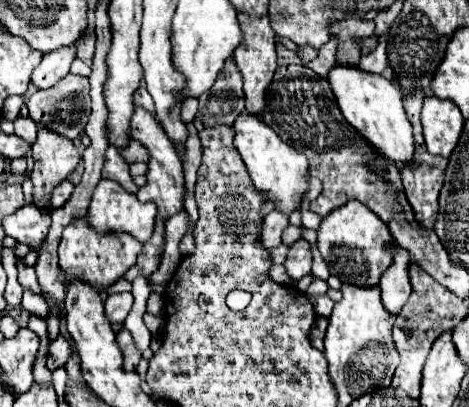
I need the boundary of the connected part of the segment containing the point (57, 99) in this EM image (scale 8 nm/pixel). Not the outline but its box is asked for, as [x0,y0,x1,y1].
[27,73,91,141]

